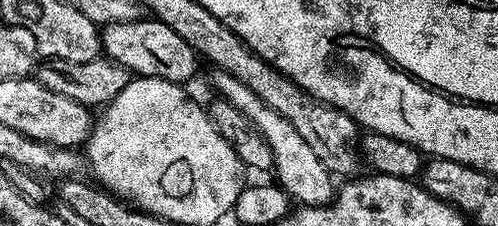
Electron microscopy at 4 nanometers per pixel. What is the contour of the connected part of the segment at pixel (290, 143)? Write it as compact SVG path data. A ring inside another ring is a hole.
M221 71L213 72L213 74L212 85L220 92L217 94L234 107L238 107L238 111L242 111L242 115L250 119L250 123L259 130L266 139L266 143L270 143L274 174L276 173L277 177L275 180L280 188L293 202L300 205L327 205L334 196L333 174L328 172L322 159L314 155L313 149L306 144L306 139L298 135L298 127L294 127L290 119L284 119L282 115L278 115L278 111L268 107L266 103L262 103L262 99L258 99L258 95L254 95L254 91L250 91L250 87L246 87L246 83L242 83L234 75Z

